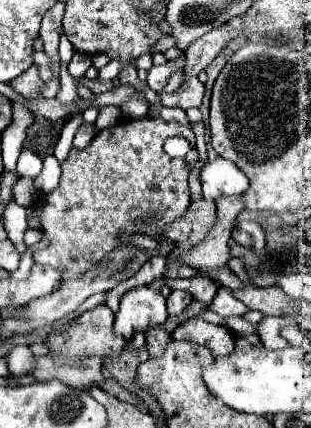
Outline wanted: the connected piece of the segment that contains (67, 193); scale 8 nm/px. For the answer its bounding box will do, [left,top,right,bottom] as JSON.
[33,119,197,279]

